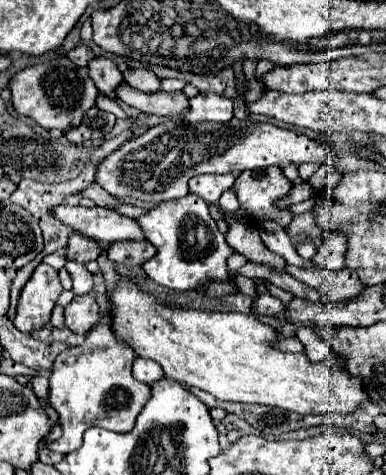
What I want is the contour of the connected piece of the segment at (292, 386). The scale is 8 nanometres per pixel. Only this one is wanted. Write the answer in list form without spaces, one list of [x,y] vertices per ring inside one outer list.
[[[121,282],[109,294],[113,302],[113,330],[115,336],[127,342],[137,356],[151,358],[161,364],[167,378],[181,382],[187,388],[201,388],[219,400],[249,402],[279,406],[297,414],[351,414],[361,408],[369,398],[363,388],[363,378],[351,376],[345,368],[345,360],[331,354],[325,362],[309,362],[303,352],[281,352],[275,348],[277,330],[261,324],[255,314],[239,312],[203,312],[203,310],[179,310],[163,306],[151,294],[141,292],[135,282]]]

